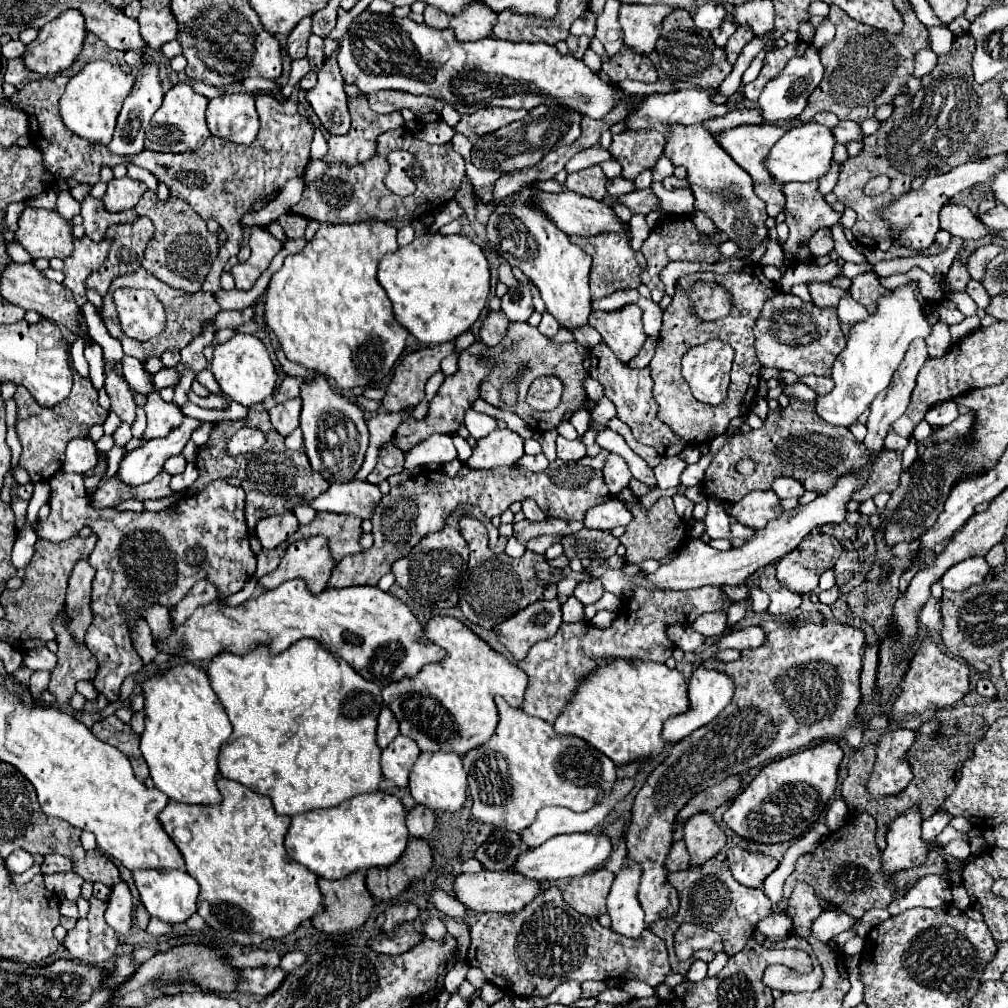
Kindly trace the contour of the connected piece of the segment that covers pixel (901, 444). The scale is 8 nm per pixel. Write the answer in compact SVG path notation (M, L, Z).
M889 431L887 439L885 439L885 449L889 449L889 451L903 451L905 447L907 447L907 439L897 435L895 431Z

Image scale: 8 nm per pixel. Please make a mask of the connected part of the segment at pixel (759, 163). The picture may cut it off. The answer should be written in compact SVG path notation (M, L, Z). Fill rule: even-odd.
M739 125L735 129L723 131L717 141L719 145L741 165L755 183L777 183L765 171L765 155L783 137L787 129L775 125Z

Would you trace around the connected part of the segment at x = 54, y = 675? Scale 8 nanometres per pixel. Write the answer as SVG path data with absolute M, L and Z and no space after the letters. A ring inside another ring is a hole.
M67 615L57 617L53 621L53 629L57 633L57 667L51 671L51 683L49 691L55 695L57 705L69 705L73 693L75 693L75 683L79 679L93 679L97 675L97 659L93 659L91 651L83 645L77 645L67 627Z

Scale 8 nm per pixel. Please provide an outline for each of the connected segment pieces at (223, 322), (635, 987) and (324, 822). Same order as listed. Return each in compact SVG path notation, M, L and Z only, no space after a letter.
M251 307L243 309L243 311L221 311L215 317L215 327L217 329L221 329L221 327L239 327L239 325L247 323L251 319L251 315L253 315Z
M625 981L623 985L621 985L633 999L645 999L645 997L651 997L651 995L655 995L655 989L651 987L651 985L647 985L647 983L641 983L641 981Z
M369 793L349 799L333 809L317 809L291 817L285 835L287 853L309 871L323 879L343 879L355 871L369 871L373 867L391 867L401 859L409 843L409 829L405 827L407 809L389 793Z

